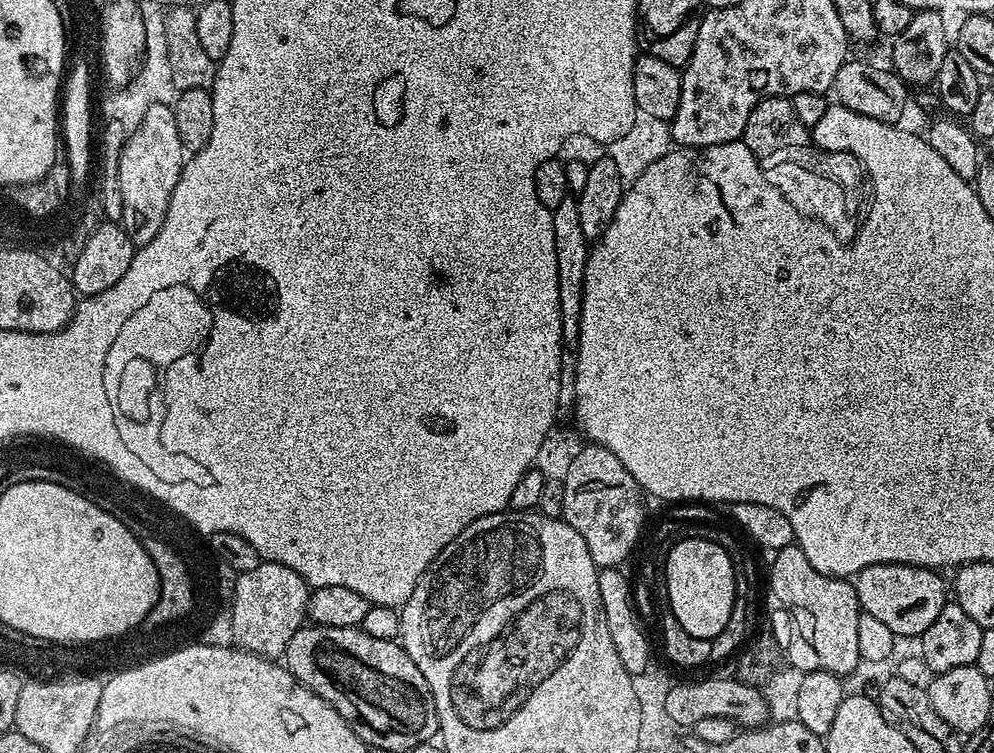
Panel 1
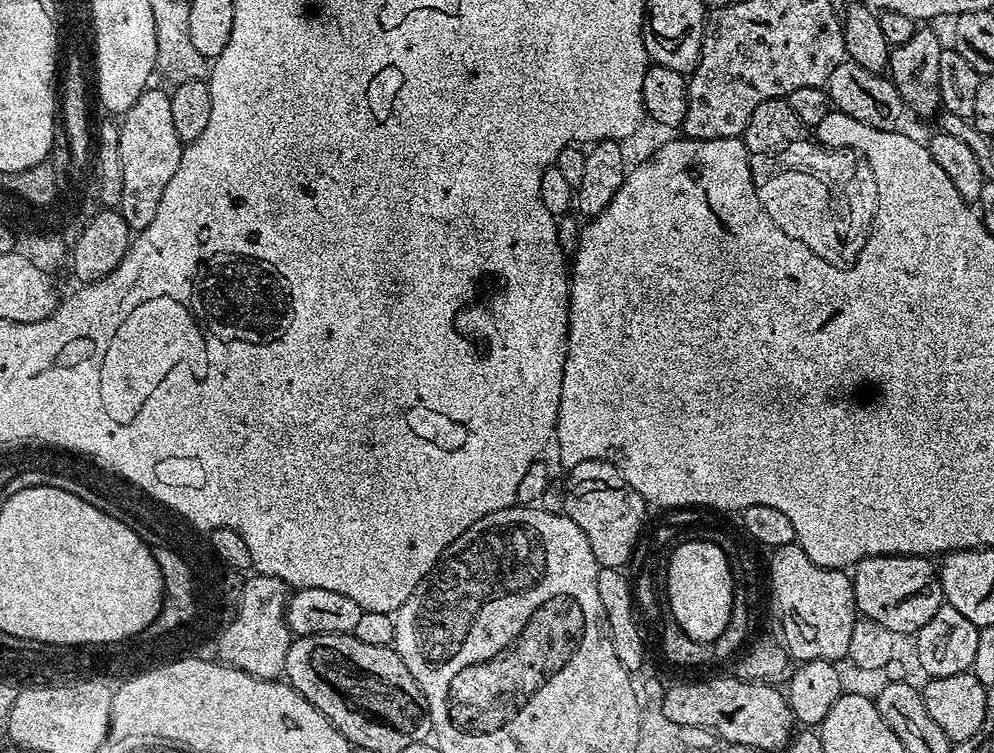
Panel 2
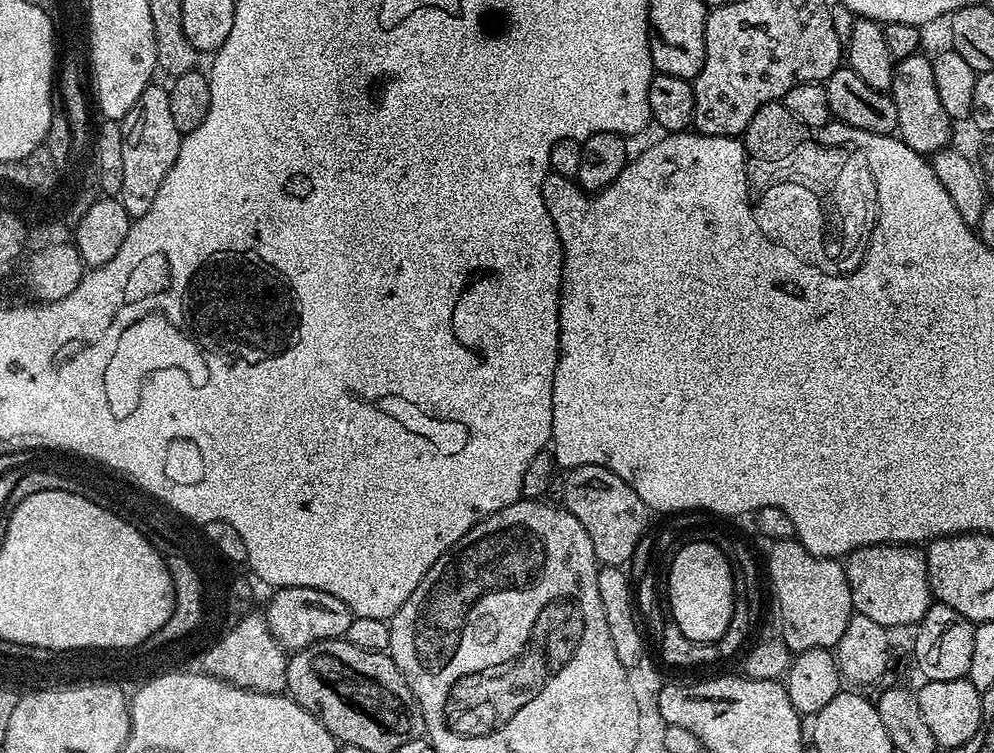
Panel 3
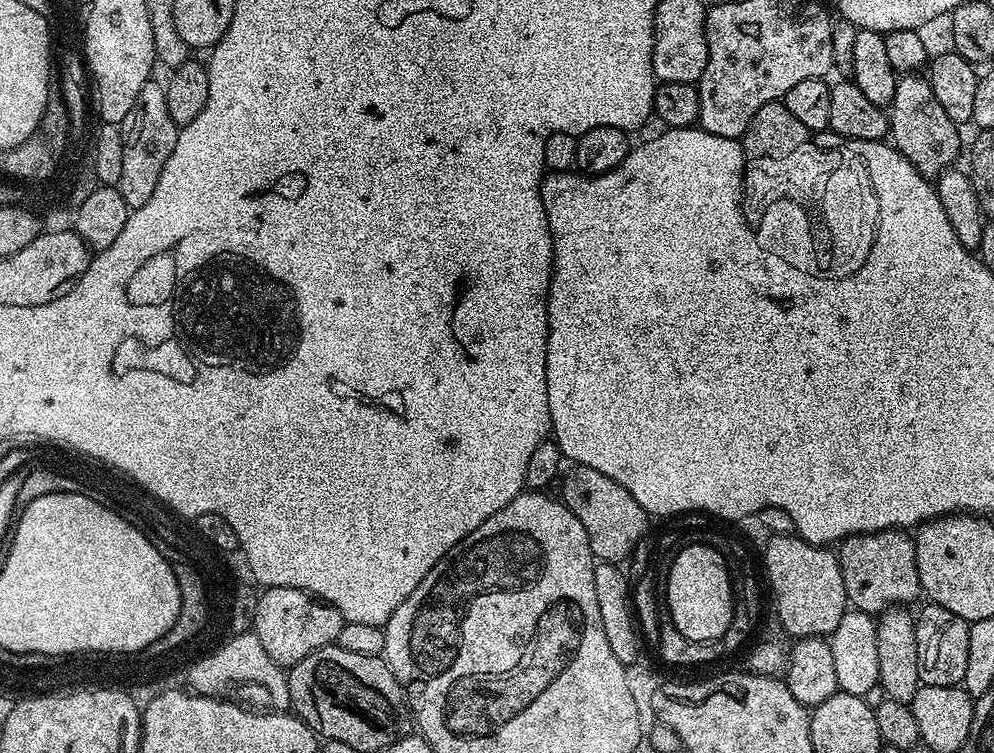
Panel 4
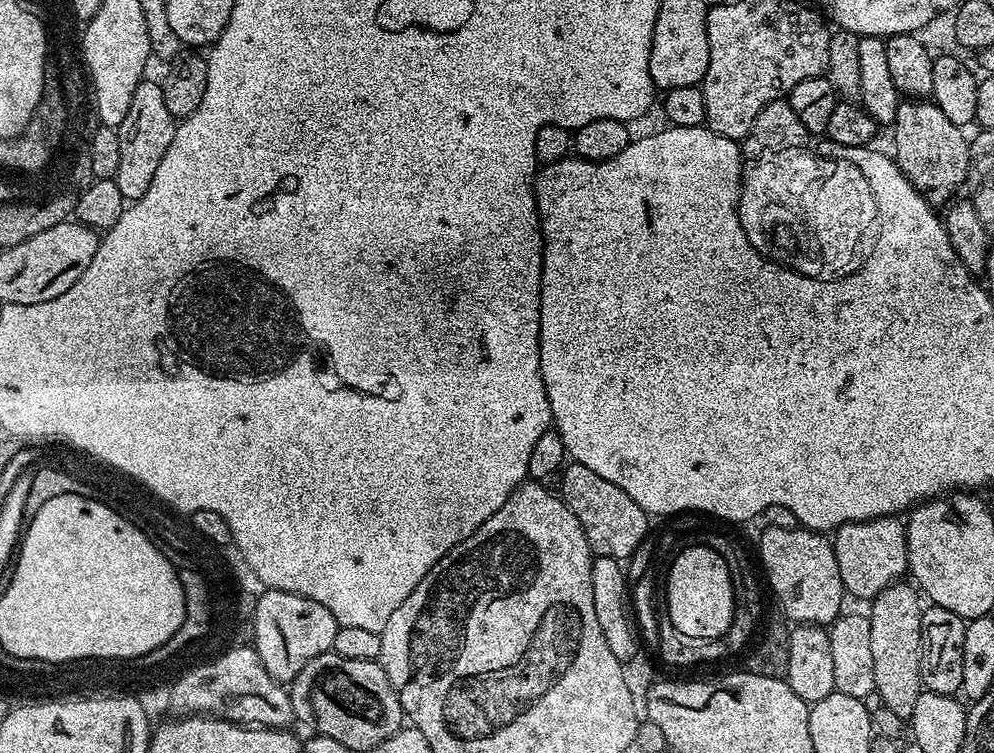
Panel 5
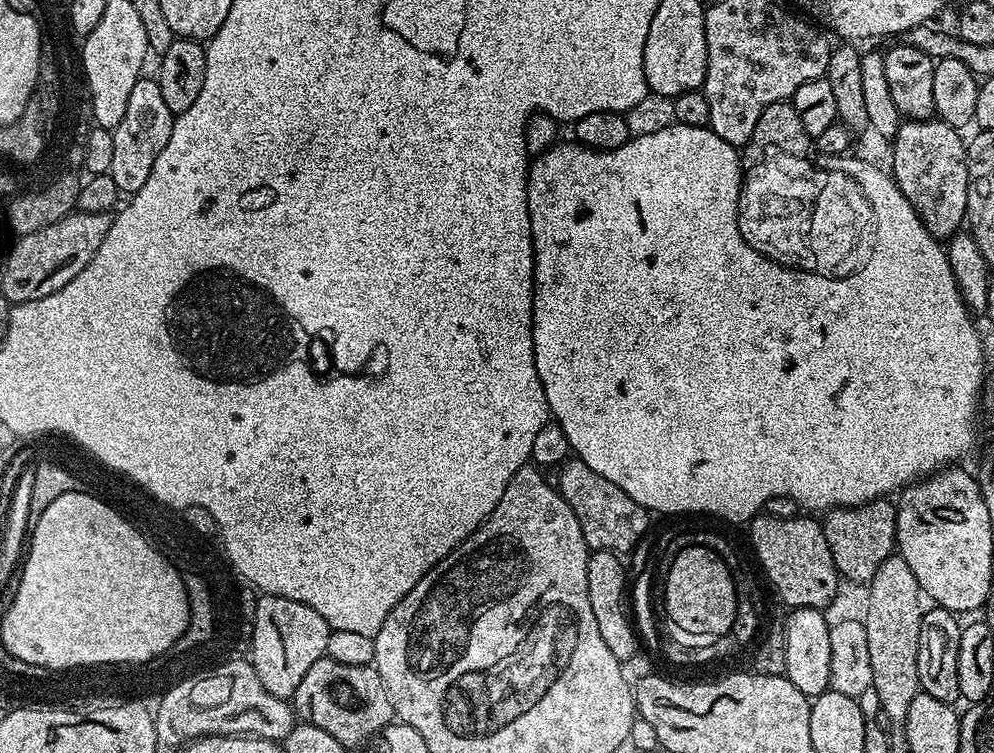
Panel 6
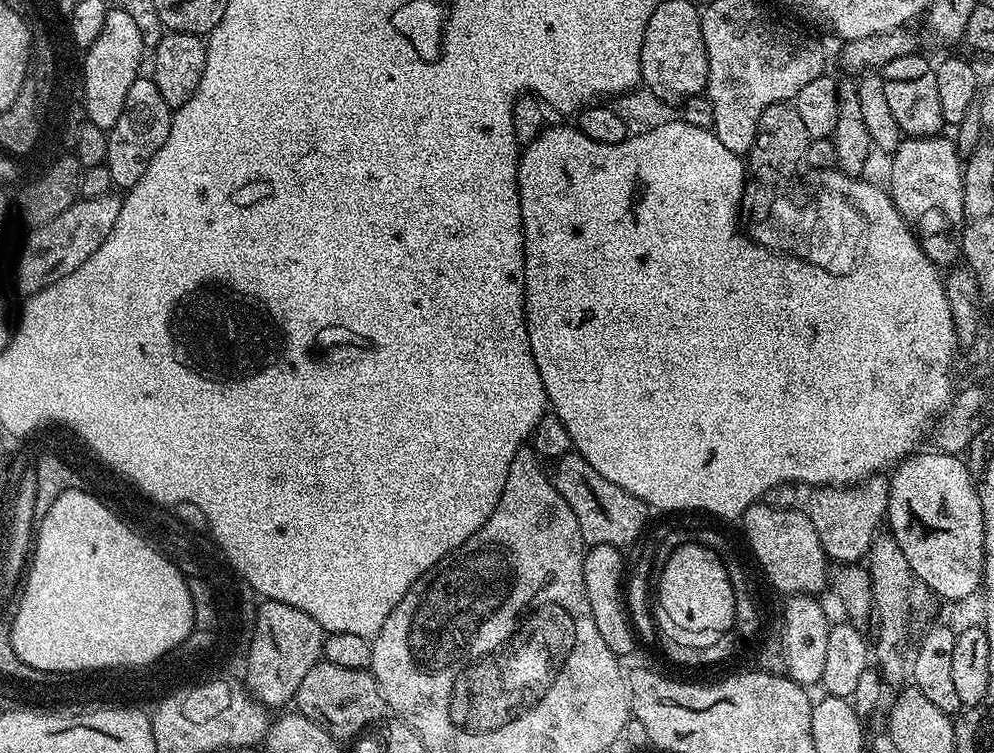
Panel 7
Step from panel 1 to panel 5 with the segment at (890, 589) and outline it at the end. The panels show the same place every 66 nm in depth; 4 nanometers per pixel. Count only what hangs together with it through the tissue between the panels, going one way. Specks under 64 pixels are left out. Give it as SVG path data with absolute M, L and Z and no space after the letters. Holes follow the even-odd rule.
M899 515L880 516L877 520L859 520L843 524L831 537L834 558L838 558L838 574L842 574L845 593L849 597L871 602L887 587L903 581L908 572L908 547L905 521Z

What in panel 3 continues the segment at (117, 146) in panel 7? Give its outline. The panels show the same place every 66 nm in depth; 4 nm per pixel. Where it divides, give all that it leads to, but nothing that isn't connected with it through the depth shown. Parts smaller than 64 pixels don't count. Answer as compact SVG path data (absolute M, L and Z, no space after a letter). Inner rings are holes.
M156 82L148 84L146 90L138 94L138 102L134 102L134 106L127 112L120 124L122 130L122 190L118 199L122 202L122 206L126 206L129 217L132 218L146 214L146 210L150 210L150 205L154 203L154 194L158 194L158 186L162 186L170 166L174 166L174 158L178 158L182 139L178 126L174 126L174 114L170 114L168 88L164 86L159 88L158 84Z

